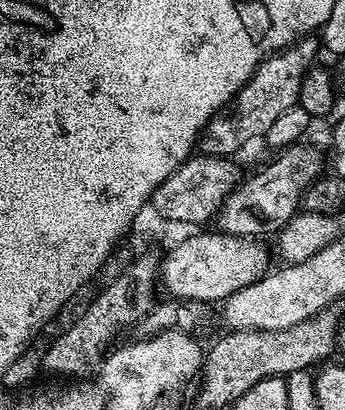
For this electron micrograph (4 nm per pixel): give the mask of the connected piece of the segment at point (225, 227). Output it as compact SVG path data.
M297 144L279 151L269 166L262 167L249 178L247 175L230 192L230 196L226 196L214 219L215 229L221 234L239 238L264 236L260 234L279 235L280 229L301 209L300 197L304 195L308 185L321 177L326 170L325 151L323 154L316 146L304 145Z

